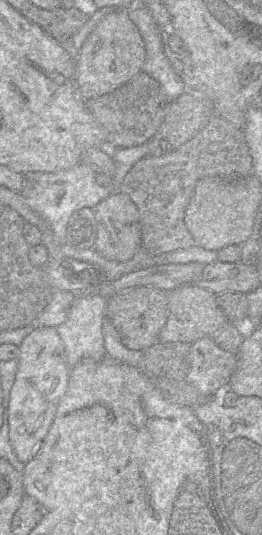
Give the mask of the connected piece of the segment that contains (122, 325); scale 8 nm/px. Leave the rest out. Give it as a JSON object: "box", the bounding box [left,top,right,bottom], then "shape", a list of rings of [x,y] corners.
{"box":[106,286,168,351],"shape":[[[138,286],[112,296],[108,298],[106,318],[112,322],[125,347],[145,351],[159,342],[159,334],[168,318],[168,291],[152,286]]]}

